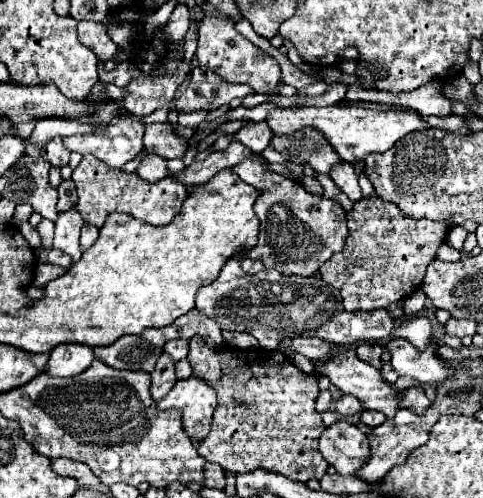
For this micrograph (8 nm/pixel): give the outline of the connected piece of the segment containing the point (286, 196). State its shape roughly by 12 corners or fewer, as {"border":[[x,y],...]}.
{"border":[[257,159],[259,243],[241,257],[311,277],[345,245],[343,207]]}

